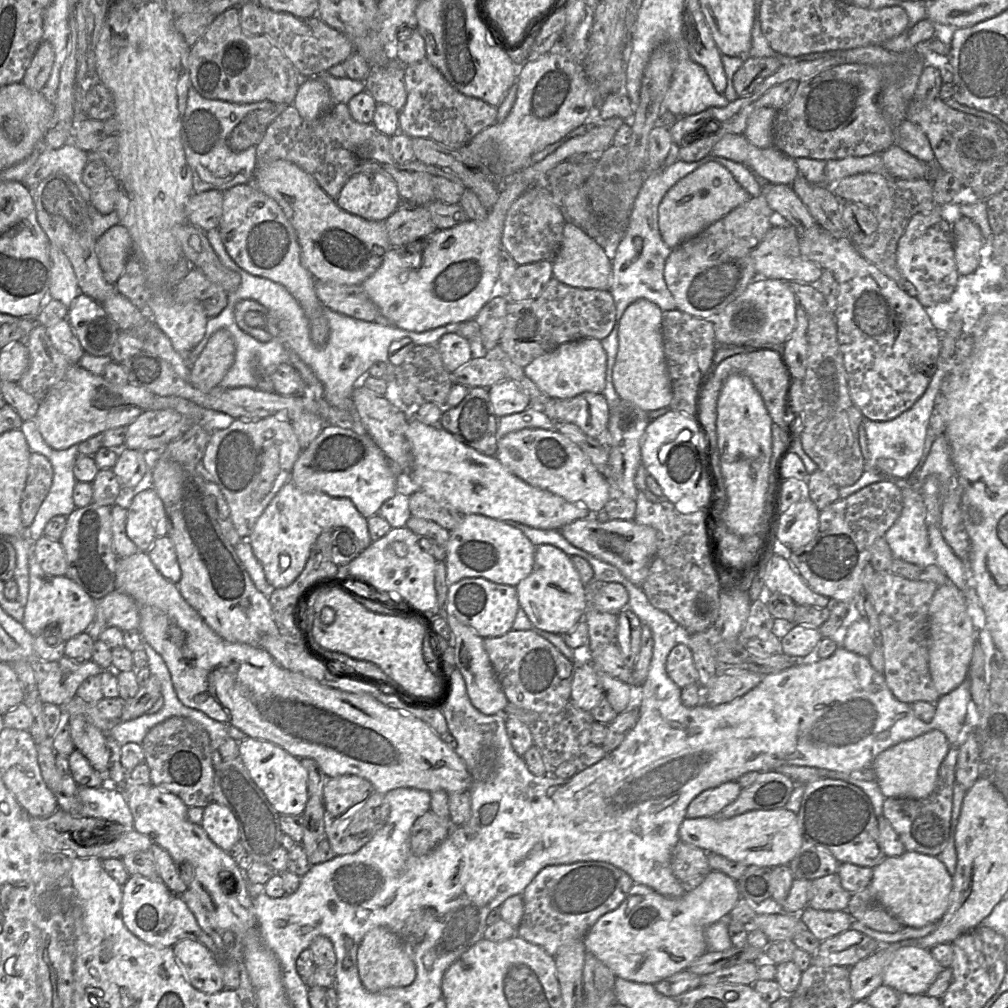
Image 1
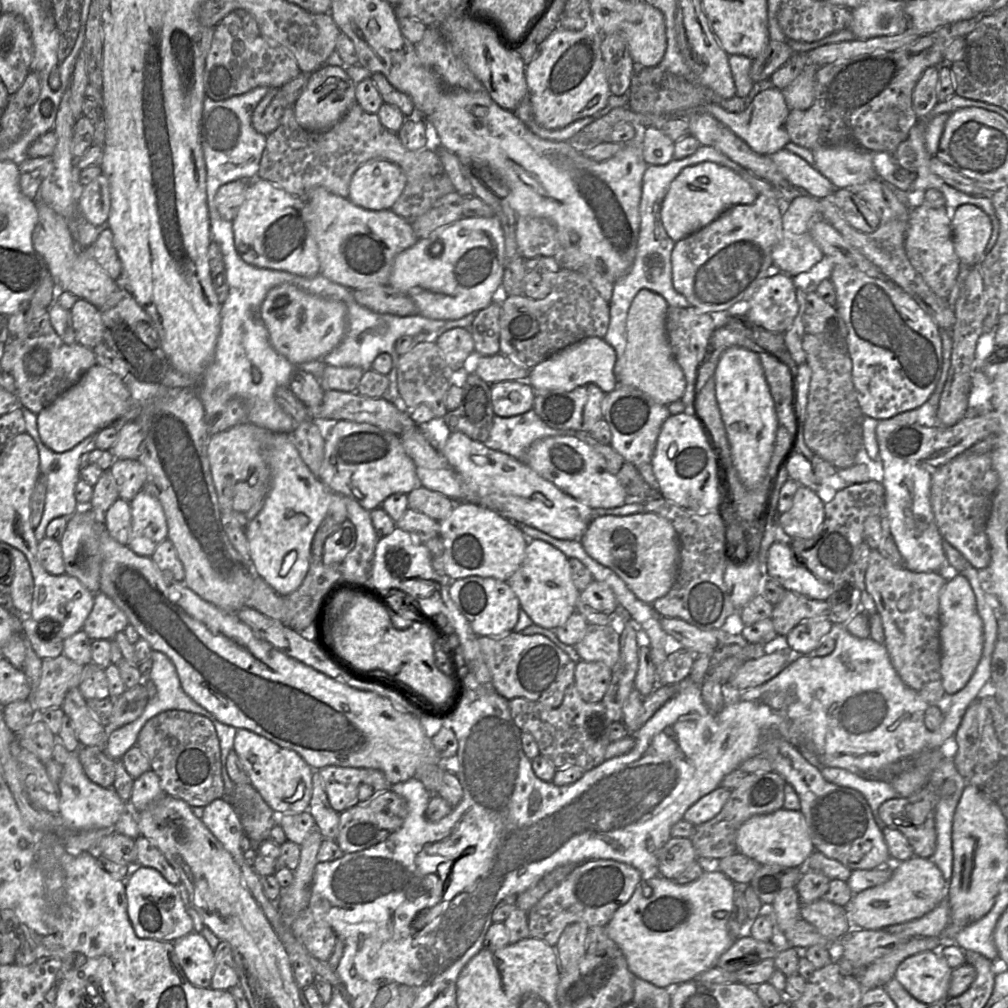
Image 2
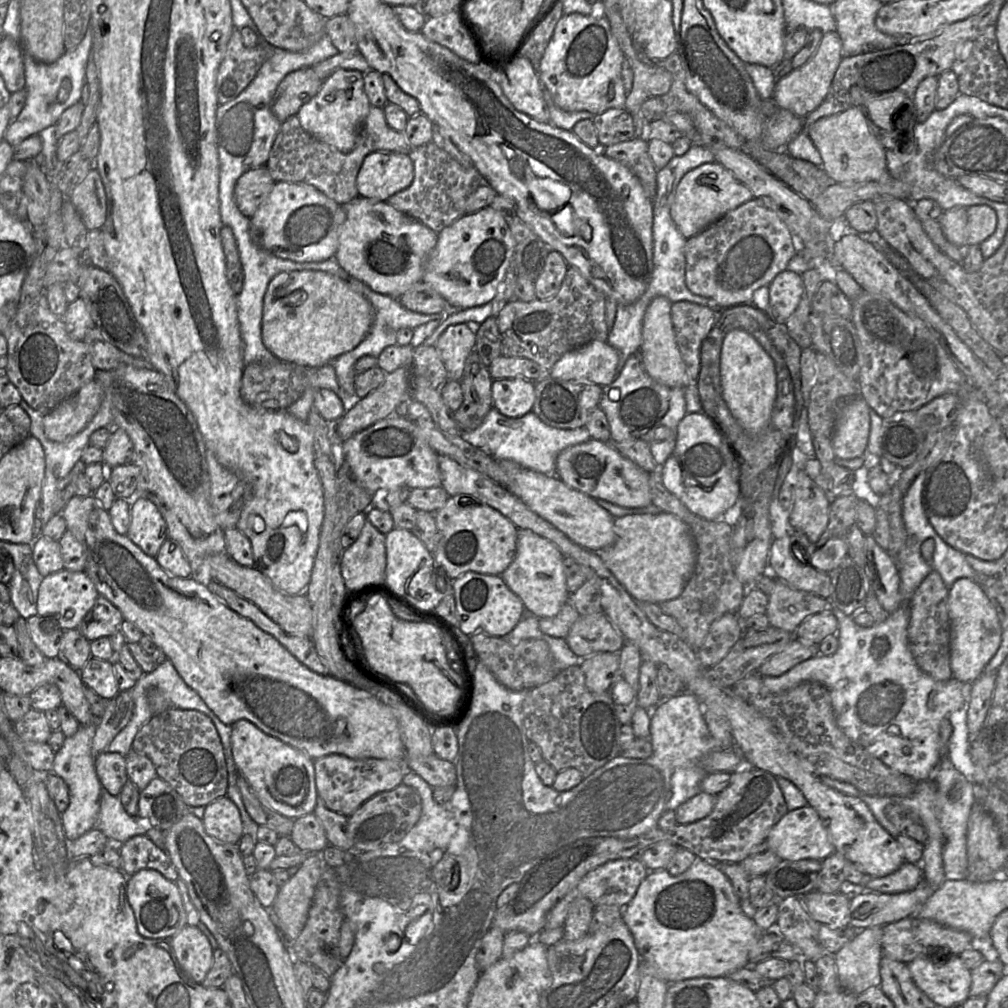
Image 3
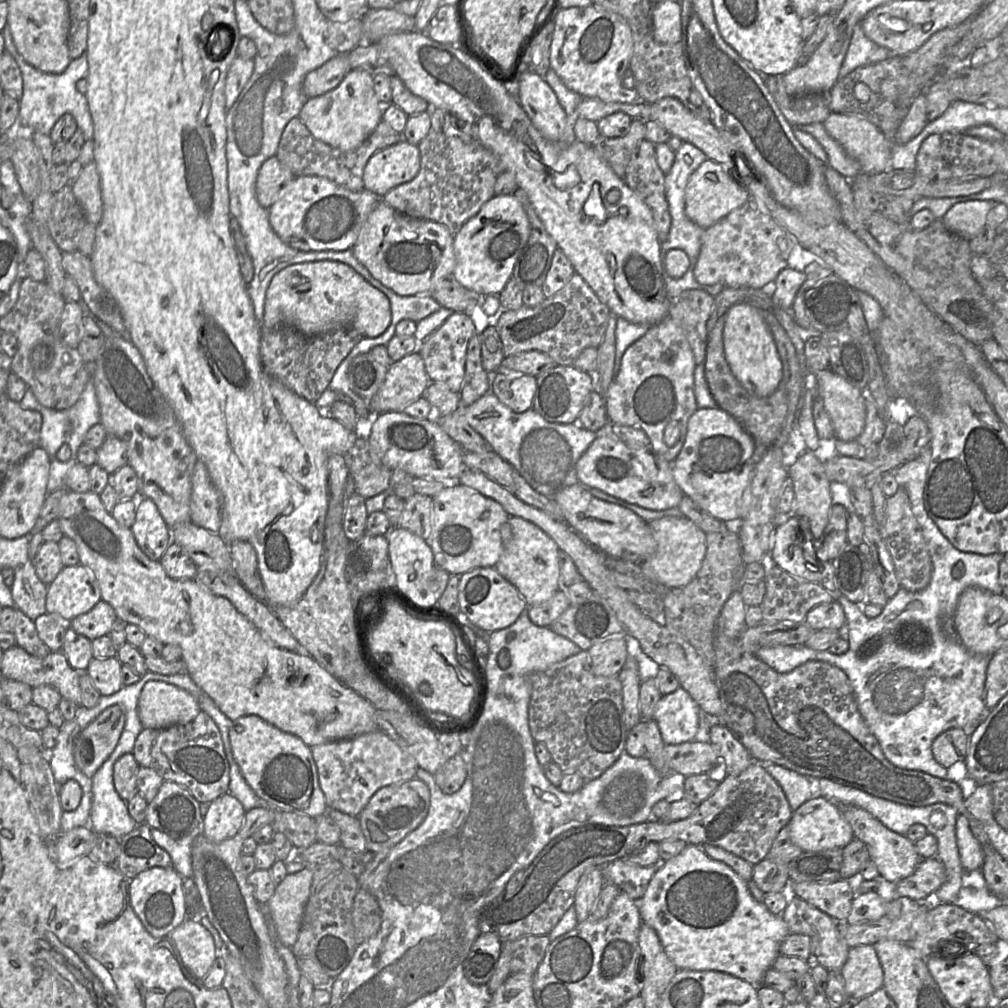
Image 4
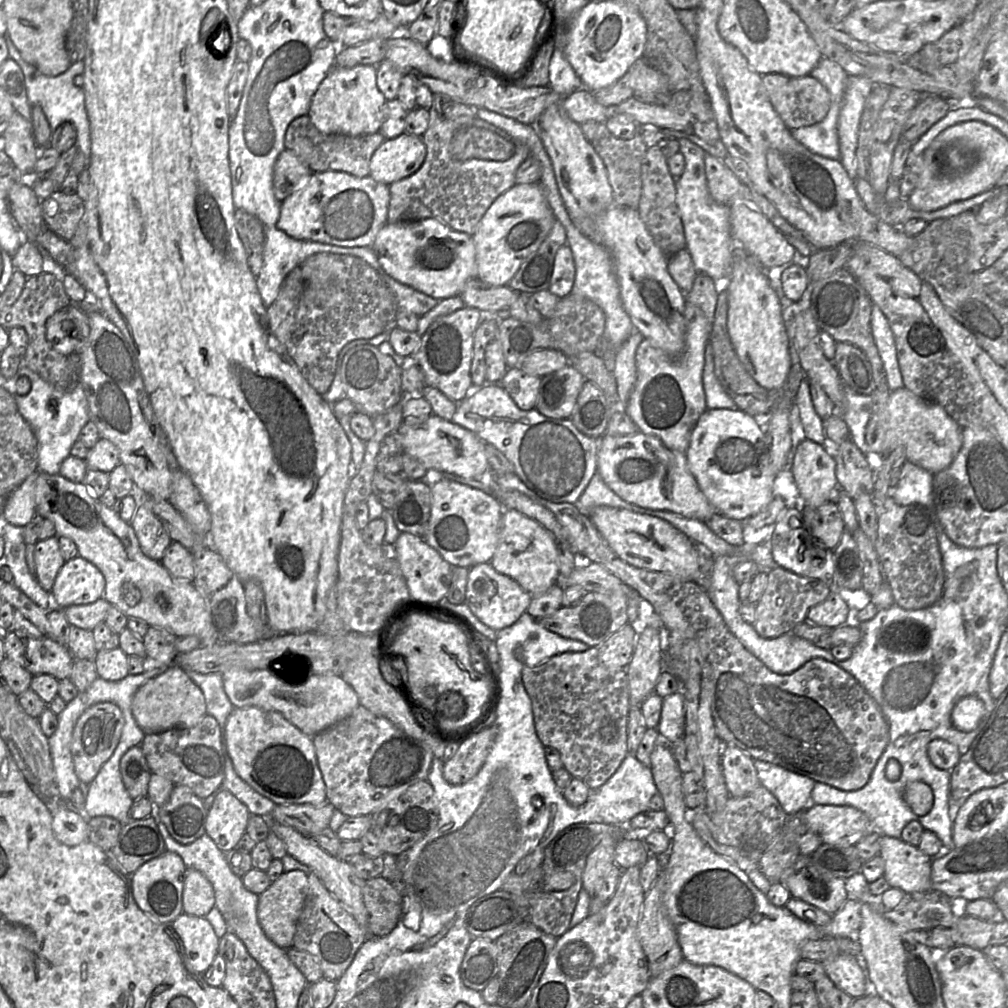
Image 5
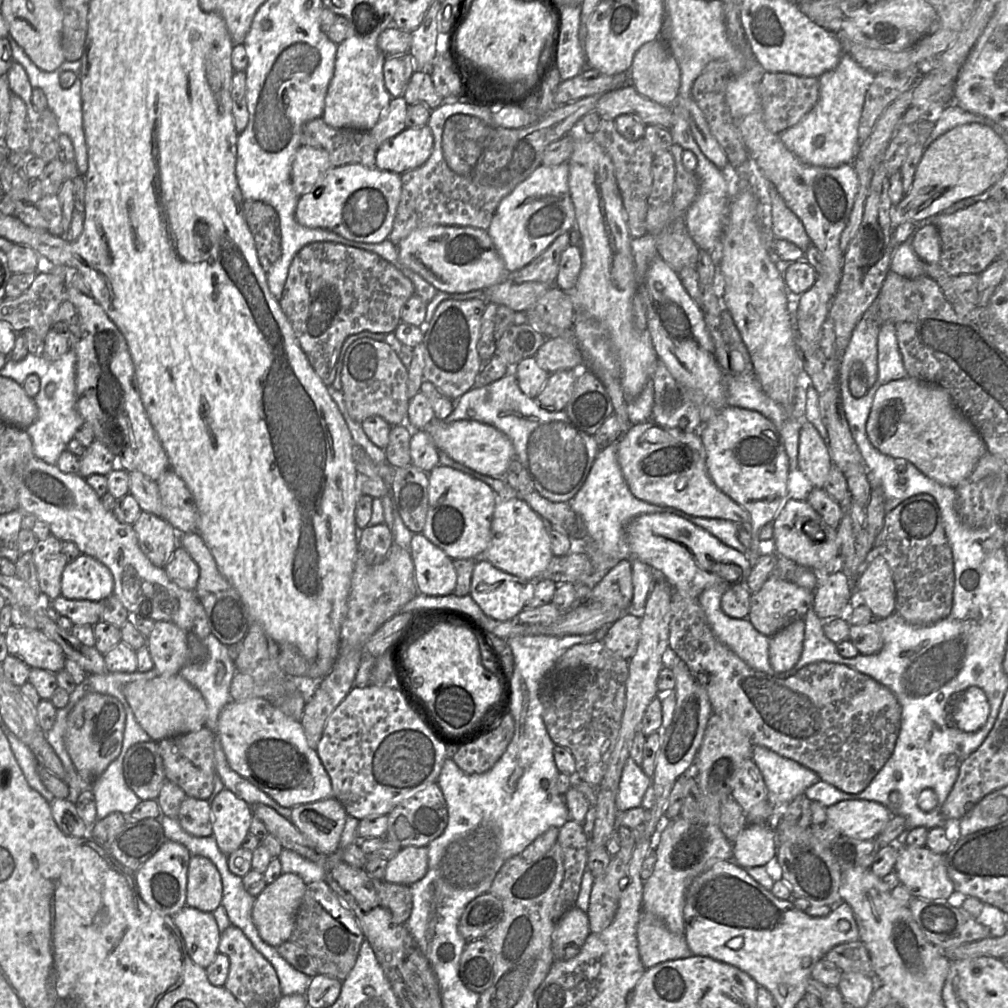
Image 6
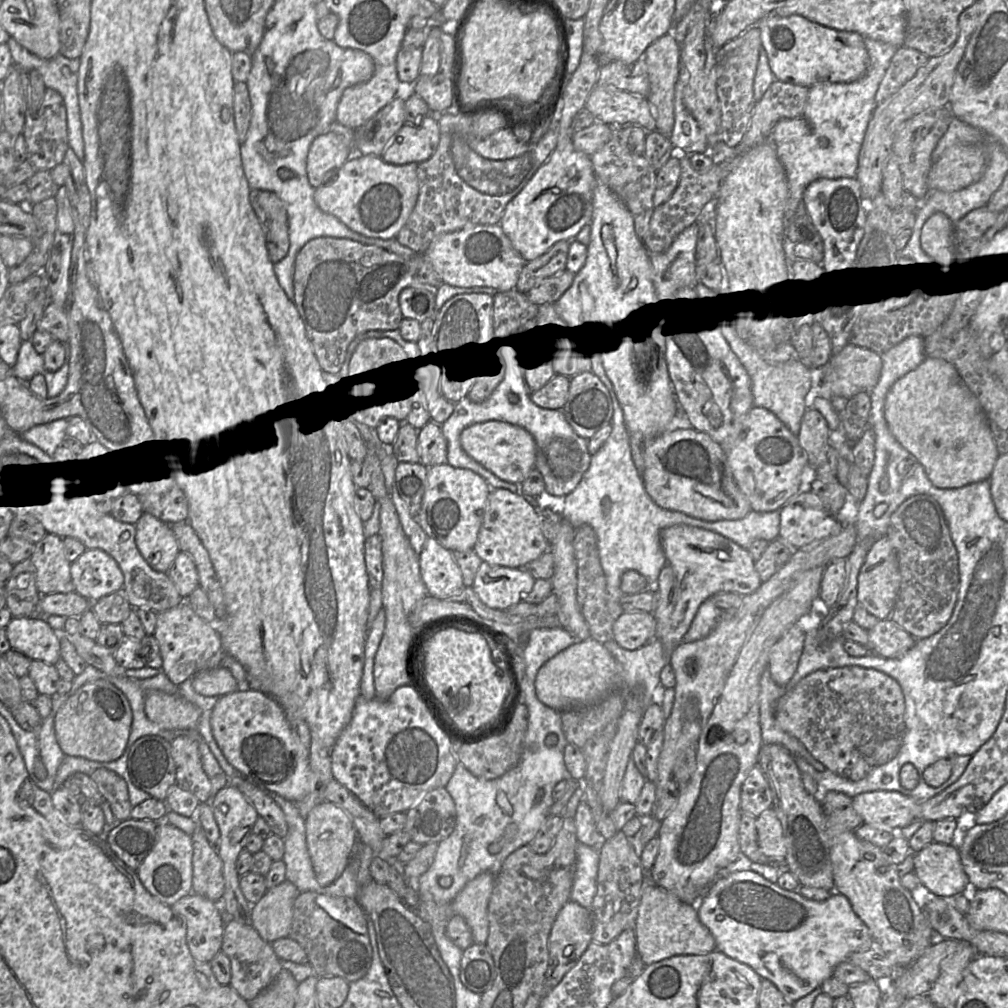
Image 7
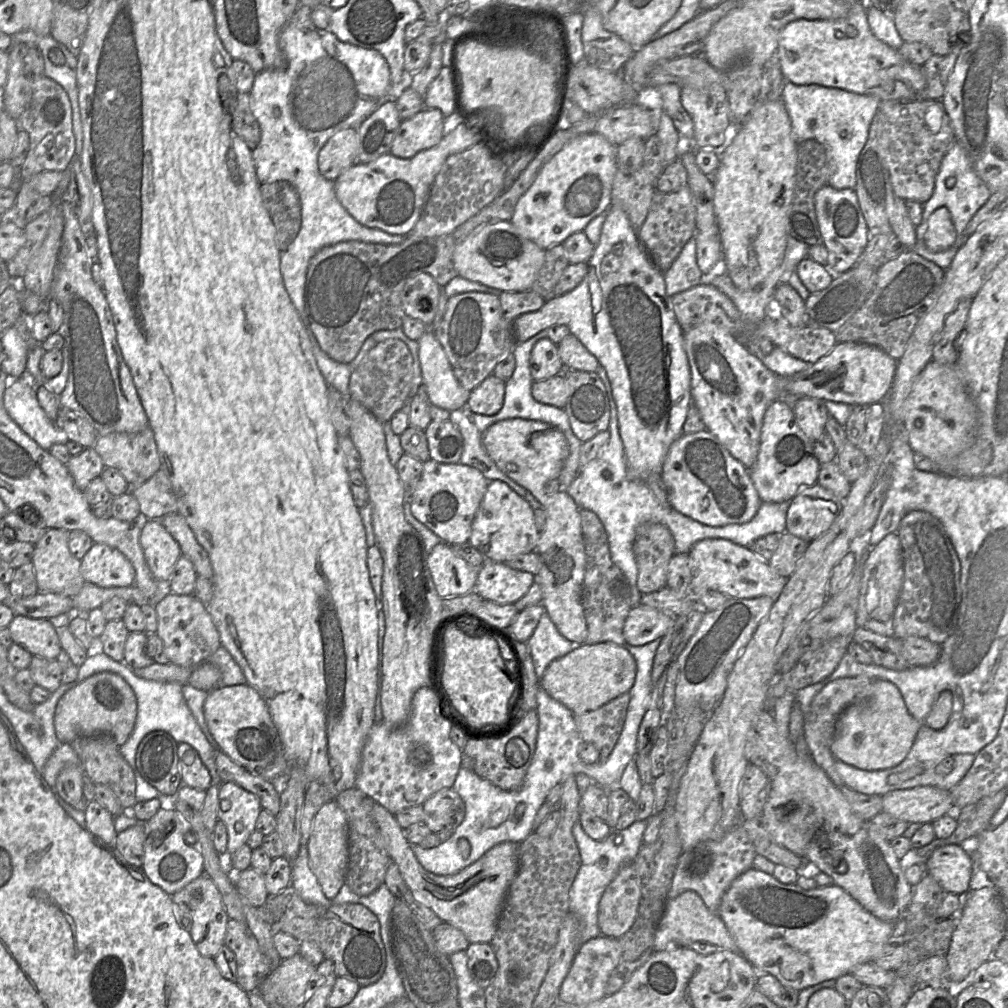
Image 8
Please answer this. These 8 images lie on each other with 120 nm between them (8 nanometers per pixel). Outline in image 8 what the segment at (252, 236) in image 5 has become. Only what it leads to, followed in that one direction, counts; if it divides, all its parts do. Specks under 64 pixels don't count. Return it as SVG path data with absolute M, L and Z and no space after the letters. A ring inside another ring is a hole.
M277 181L260 185L263 204L276 229L276 245L285 253L295 240L301 225L299 195L292 184Z

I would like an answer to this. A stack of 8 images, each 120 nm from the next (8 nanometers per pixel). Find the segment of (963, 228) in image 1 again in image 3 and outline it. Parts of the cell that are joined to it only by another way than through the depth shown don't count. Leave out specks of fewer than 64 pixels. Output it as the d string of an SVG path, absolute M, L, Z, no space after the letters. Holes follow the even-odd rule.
M972 205L967 207L967 247L980 245L997 226L997 215L994 209L987 205Z

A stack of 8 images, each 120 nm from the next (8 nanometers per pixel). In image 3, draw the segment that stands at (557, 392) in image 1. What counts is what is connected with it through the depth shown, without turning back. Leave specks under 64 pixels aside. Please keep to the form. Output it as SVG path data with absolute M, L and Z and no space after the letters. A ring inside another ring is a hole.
M591 341L565 353L548 375L565 381L591 382L601 387L615 380L619 361L616 349L607 341Z

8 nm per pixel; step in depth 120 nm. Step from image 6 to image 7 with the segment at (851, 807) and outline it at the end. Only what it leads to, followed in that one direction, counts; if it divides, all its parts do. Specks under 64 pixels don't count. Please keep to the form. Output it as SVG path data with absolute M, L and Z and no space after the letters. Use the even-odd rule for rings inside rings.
M895 791L866 792L852 800L864 824L888 831L899 831L913 823L917 805L913 798Z

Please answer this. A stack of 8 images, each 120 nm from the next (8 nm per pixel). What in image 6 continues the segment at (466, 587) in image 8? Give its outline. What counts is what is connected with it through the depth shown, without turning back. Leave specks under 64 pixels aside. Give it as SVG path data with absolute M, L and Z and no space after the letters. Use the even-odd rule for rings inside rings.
M422 533L414 534L410 544L414 579L419 594L452 594L456 586L453 560Z

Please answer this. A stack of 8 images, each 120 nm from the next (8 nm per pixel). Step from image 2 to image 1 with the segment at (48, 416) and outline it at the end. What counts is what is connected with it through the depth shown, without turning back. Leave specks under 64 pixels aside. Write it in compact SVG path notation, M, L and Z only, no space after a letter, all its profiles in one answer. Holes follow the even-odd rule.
M72 365L40 401L34 418L42 438L55 450L68 449L107 430L126 427L142 413L151 410L156 395L145 388L115 385L79 365Z

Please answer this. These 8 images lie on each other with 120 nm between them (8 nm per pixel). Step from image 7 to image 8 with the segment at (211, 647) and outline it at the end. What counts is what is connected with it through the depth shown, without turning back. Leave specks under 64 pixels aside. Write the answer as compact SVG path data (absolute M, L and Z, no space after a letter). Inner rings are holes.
M167 594L154 605L157 612L157 631L163 642L169 663L195 667L208 660L220 647L220 634L206 606L194 595Z

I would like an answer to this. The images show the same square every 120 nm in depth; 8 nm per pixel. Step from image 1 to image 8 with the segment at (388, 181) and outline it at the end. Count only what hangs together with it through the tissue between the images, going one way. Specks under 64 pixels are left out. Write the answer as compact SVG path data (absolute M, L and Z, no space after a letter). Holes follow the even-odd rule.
M423 108L412 118L401 121L389 153L399 159L410 159L436 146L443 138L444 119L440 110Z

